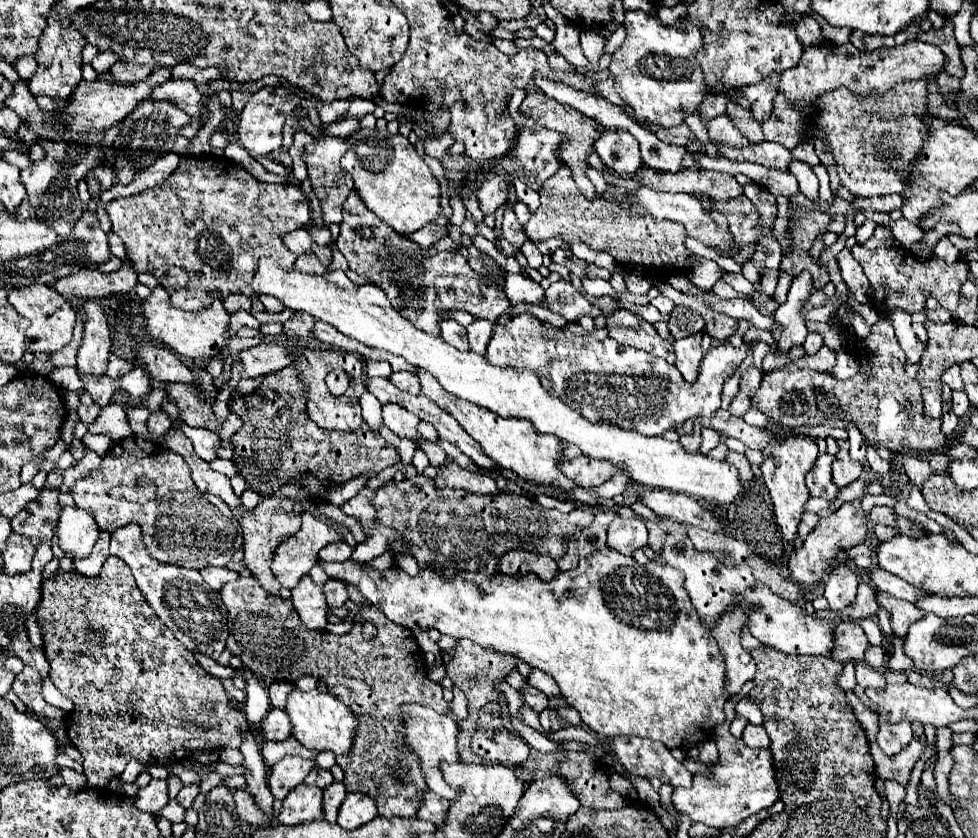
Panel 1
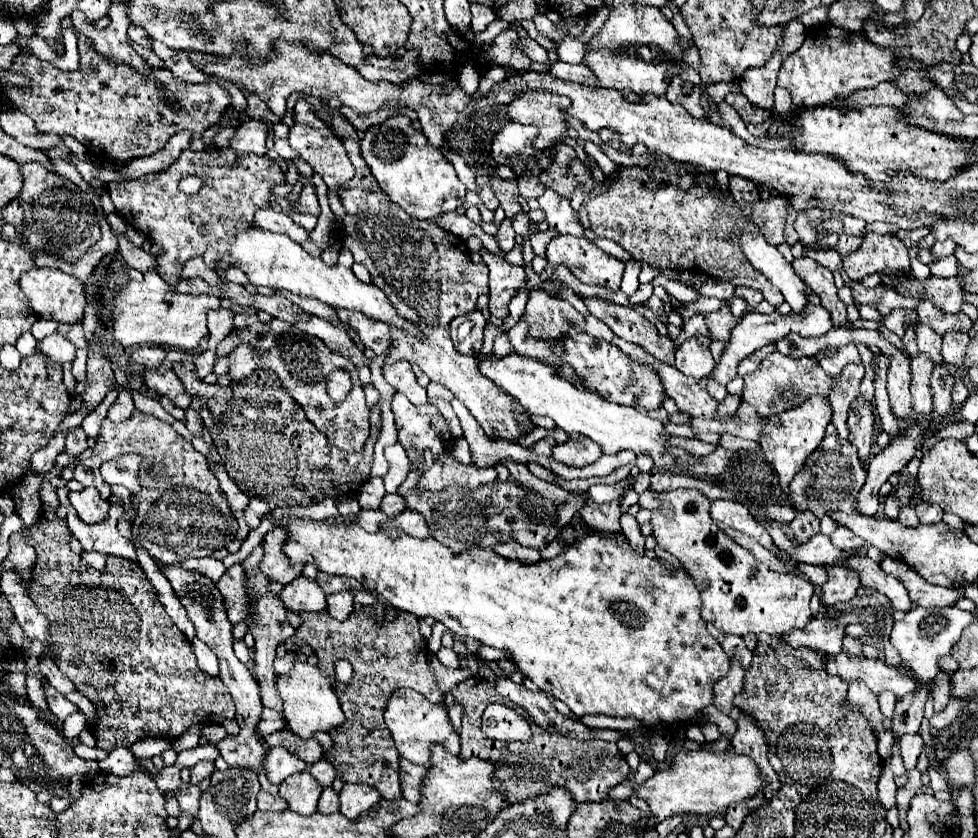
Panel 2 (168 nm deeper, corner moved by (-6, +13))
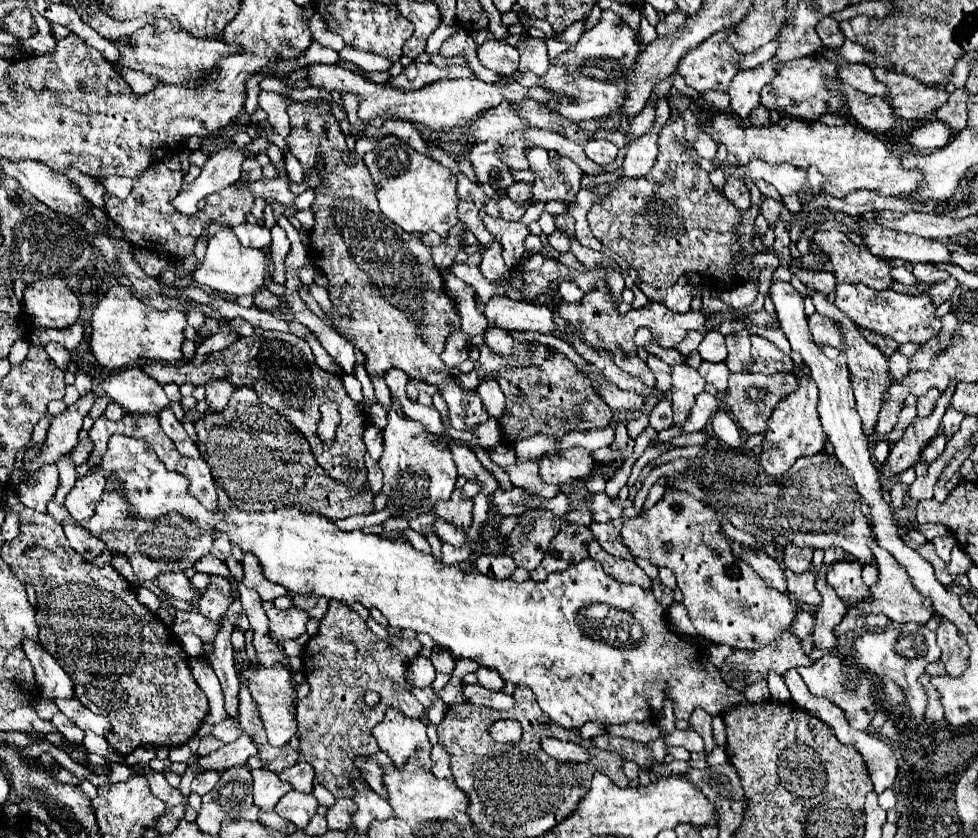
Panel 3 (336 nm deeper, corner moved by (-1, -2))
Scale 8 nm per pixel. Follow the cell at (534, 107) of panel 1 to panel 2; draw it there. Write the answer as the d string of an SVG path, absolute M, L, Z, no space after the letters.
M525 92L507 106L507 116L513 122L535 124L539 128L535 148L545 150L567 138L567 112L563 112L567 104L569 98L551 92Z

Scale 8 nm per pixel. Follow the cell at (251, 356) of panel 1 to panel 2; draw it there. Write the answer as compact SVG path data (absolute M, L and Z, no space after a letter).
M239 344L231 354L229 354L229 376L237 382L247 378L251 372L259 368L259 354L251 344Z

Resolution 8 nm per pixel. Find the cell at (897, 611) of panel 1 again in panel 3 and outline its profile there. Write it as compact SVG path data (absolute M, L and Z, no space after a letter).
M838 561L828 567L826 583L844 599L858 603L868 599L870 591L862 581L862 567L858 561Z

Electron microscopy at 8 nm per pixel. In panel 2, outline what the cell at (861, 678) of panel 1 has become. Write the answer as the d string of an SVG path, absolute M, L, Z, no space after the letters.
M845 636L843 638L843 648L847 652L851 652L851 656L863 656L863 644L851 636Z

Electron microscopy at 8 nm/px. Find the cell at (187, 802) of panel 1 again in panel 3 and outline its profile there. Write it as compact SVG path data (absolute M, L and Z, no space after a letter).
M202 771L202 773L198 773L194 777L192 791L198 793L198 795L206 795L208 791L214 789L214 785L218 783L218 779L220 779L220 773L216 773L216 771Z

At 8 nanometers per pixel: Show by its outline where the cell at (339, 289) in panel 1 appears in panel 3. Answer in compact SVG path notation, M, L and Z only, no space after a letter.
M220 229L214 237L208 239L206 255L204 261L194 271L194 281L214 291L242 297L242 295L254 295L256 289L264 287L266 269L268 269L268 257L260 249L246 249L238 243L232 229Z

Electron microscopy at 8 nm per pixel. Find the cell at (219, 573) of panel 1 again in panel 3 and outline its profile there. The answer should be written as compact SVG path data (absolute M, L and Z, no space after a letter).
M172 573L172 575L160 575L156 579L156 585L168 593L174 599L184 599L184 601L196 601L200 597L200 593L190 589L190 579L184 577L182 573Z

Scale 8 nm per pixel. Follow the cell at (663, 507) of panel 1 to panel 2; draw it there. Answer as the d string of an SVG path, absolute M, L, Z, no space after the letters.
M717 498L717 500L709 500L711 502L711 518L717 522L717 524L723 524L723 526L731 526L751 538L755 538L761 546L769 548L773 554L777 552L777 546L773 544L771 536L765 532L765 528L749 514L747 506L741 504L741 502L735 502L735 500L723 500L723 498Z

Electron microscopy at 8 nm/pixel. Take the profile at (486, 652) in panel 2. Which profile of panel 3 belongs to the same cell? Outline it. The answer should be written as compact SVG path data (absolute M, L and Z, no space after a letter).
M458 659L456 661L456 669L454 669L454 673L452 675L458 675L458 677L464 677L466 673L472 673L472 671L476 671L480 665L478 663L474 663L474 661L468 661L468 659Z

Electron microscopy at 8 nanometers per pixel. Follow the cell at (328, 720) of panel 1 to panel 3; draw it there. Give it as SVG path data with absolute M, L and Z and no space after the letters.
M250 663L250 665L240 667L238 677L240 677L240 685L246 687L250 691L250 695L254 697L254 703L256 703L260 719L264 723L268 741L274 747L286 745L292 735L300 737L296 719L294 719L294 689L290 685L290 671L286 671L280 663L274 663L272 667L262 667L262 665Z

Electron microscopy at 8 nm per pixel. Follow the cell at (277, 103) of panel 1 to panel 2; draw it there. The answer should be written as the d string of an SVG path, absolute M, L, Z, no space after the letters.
M245 116L231 140L231 146L235 152L253 152L253 154L267 154L267 148L265 148L265 140L267 140L267 134L269 134L269 122L263 120L263 118L251 118L251 116Z

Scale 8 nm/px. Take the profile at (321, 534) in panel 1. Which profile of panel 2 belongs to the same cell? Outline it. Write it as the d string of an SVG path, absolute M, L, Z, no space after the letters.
M273 528L265 534L265 544L263 544L265 556L261 562L261 570L271 580L285 586L301 574L305 564L291 564L287 560L287 556L283 556L283 536L287 536L287 532L283 532L283 528Z

